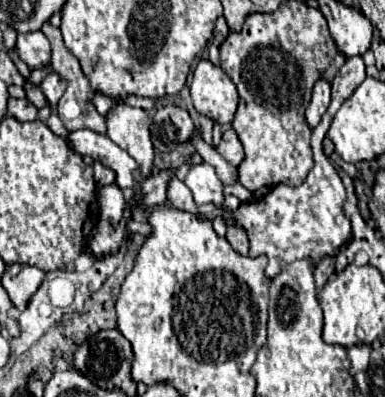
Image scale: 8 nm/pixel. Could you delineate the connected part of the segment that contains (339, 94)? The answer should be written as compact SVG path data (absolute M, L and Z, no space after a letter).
M361 57L347 59L347 63L337 71L337 75L335 75L335 79L331 83L333 85L331 105L327 107L319 127L313 129L313 137L311 137L315 165L309 171L307 179L299 187L287 187L287 185L279 183L263 199L251 201L247 205L241 205L235 211L227 211L227 209L221 209L221 207L215 207L215 205L197 205L191 199L191 191L187 189L187 185L183 181L179 181L177 177L173 177L169 181L167 199L175 207L185 209L189 213L203 213L209 219L215 219L217 215L221 215L225 221L233 219L237 225L241 225L249 235L249 243L251 243L249 255L251 257L255 257L255 255L267 255L269 257L269 265L265 269L269 279L273 279L287 263L295 261L295 259L311 257L313 263L317 263L325 255L337 255L339 249L351 237L351 223L343 215L345 187L341 183L339 173L335 171L335 167L331 165L331 161L323 153L323 139L325 139L325 133L329 131L329 125L331 125L331 119L333 119L335 111L355 91L355 87L359 83L363 83L363 79L365 79L365 63L363 63Z

